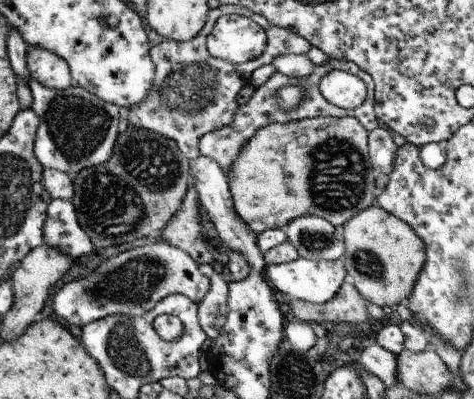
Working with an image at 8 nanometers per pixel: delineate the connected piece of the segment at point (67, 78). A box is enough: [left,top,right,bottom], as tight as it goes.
[26,47,74,90]

